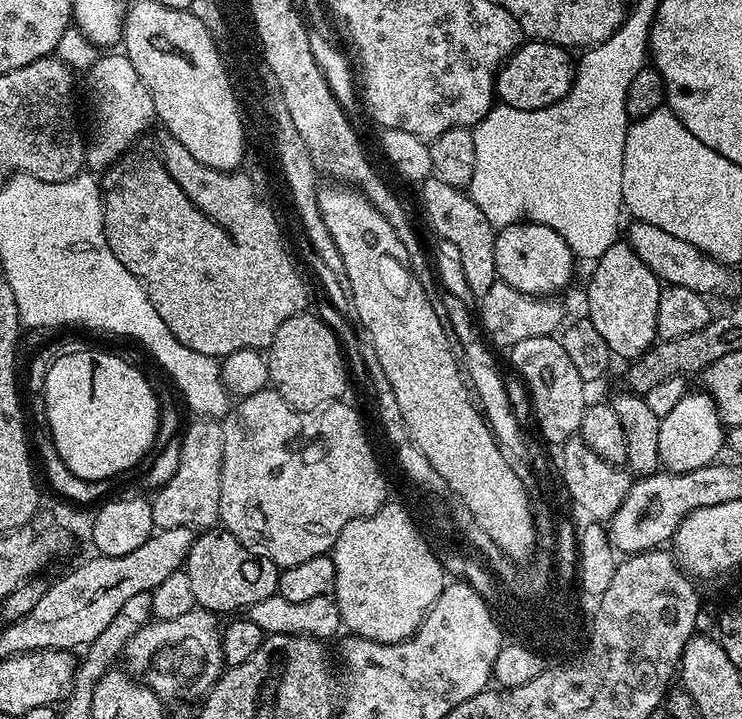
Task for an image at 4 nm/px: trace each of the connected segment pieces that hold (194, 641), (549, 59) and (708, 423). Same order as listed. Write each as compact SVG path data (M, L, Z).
M193 610L182 618L153 619L138 634L130 638L126 658L132 663L131 675L165 702L196 700L207 696L226 671L224 651L220 641L222 624L213 613Z
M529 39L521 43L520 47L500 65L496 73L495 99L501 104L517 108L518 110L542 110L562 98L572 89L572 78L574 75L574 60L571 60L569 49L562 48L558 44L551 44L545 40Z
M703 390L689 391L687 396L670 410L670 414L660 417L658 426L658 454L661 465L669 473L698 470L713 463L720 451L726 448L726 425L721 420L716 404Z

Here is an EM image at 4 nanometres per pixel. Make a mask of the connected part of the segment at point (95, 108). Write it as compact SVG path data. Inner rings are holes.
M104 54L97 58L94 66L86 73L93 116L92 136L90 132L86 140L86 164L92 170L106 170L119 156L129 151L132 145L153 127L156 120L150 90L146 82L138 78L134 62L130 62L130 58L123 54L108 55L112 54Z

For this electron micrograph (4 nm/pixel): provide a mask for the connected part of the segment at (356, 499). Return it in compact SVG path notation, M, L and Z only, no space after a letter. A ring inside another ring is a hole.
M264 387L260 392L241 395L233 403L227 416L222 420L222 498L220 499L219 523L234 534L254 553L273 560L277 568L283 570L290 566L298 566L298 562L307 562L310 558L327 556L338 542L338 534L342 534L342 526L346 522L354 522L363 516L373 516L389 499L388 484L384 481L384 472L372 453L372 444L364 433L364 424L360 416L345 402L333 402L315 412L300 412L289 406L279 393L271 387Z

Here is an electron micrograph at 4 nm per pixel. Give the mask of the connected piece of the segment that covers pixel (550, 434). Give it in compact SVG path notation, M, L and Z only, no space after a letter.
M556 336L526 338L510 350L512 364L520 371L522 379L528 383L528 392L532 395L532 408L536 411L536 420L540 423L540 432L556 446L563 445L579 433L582 414L586 407L584 388L586 381L570 362L566 350L562 350Z

